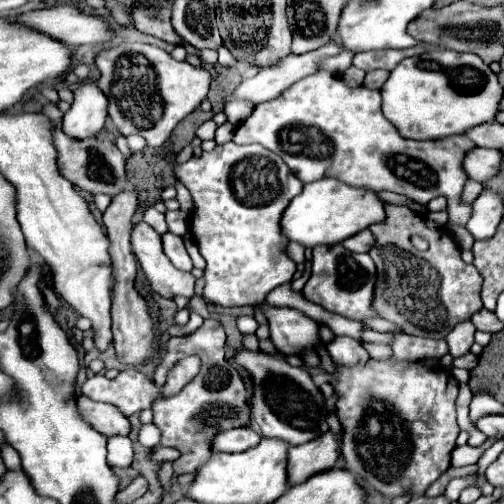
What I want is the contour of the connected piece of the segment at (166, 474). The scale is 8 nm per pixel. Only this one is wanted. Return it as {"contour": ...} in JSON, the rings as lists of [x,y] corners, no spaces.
{"contour":[[[164,462],[164,464],[160,466],[160,470],[158,470],[158,480],[160,480],[162,488],[164,488],[164,494],[170,490],[170,486],[172,486],[172,478],[174,478],[172,462]]]}

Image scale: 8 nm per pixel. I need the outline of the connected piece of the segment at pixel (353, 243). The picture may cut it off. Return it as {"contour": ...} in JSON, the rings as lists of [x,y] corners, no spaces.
{"contour":[[[360,230],[356,236],[350,236],[348,240],[344,240],[342,246],[352,252],[368,252],[374,246],[374,236],[370,230]]]}

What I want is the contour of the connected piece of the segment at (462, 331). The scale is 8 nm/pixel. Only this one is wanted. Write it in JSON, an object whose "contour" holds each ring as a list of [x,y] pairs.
{"contour":[[[456,326],[448,336],[446,336],[446,342],[450,346],[450,354],[454,358],[458,356],[464,356],[470,346],[474,344],[474,332],[476,328],[474,326]]]}

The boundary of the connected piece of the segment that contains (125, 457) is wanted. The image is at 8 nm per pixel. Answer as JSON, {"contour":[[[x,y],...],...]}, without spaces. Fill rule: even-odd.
{"contour":[[[108,436],[108,464],[114,468],[128,468],[132,464],[132,440],[128,436]]]}

